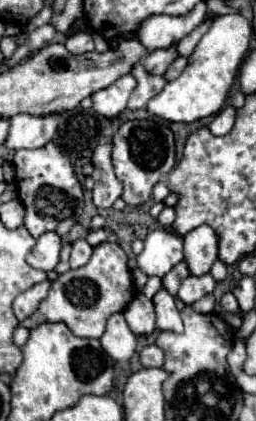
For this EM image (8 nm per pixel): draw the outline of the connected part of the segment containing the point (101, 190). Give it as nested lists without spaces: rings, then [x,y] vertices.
[[[99,145],[93,151],[93,159],[91,159],[95,171],[93,171],[93,203],[97,209],[107,209],[113,207],[115,199],[121,197],[123,193],[123,185],[121,181],[115,177],[113,173],[113,165],[111,165],[111,145]]]

